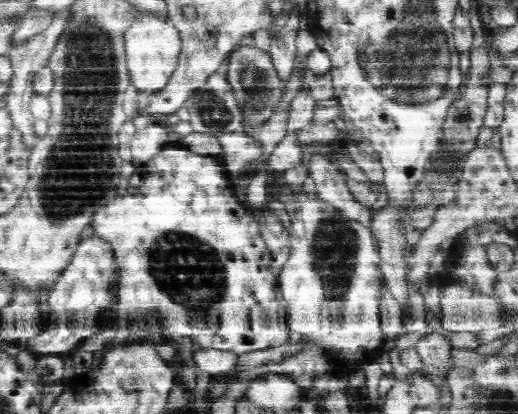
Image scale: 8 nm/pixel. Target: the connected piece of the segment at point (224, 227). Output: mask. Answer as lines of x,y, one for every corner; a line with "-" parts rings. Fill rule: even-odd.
181,146
163,148
153,156
153,164
145,166
145,182
141,182
137,186
139,194
133,192
133,194
115,196
113,200
108,200
97,207
95,212
90,214
87,234
109,242
114,257
117,258
116,262
123,262
123,264
117,264
119,266
119,292
117,292
119,294
119,304
117,304
119,316
127,316
131,310
133,312
151,312
151,314
159,316
163,332
169,326
169,334
181,334
181,336
187,336
187,338
199,342
201,346
213,346
213,348
228,350
236,355
257,352
257,350
265,350
265,348
273,348
273,346
283,346
289,342
291,330
287,324
287,318
289,318
287,302
283,300
281,288
279,288
279,272
271,264
273,262
271,250
267,248
267,242
261,234
261,224
255,220
253,208
247,206
243,200
239,200
239,196
233,192
233,188
229,184
229,178
221,176
221,174
225,174
225,170
215,160
193,154

